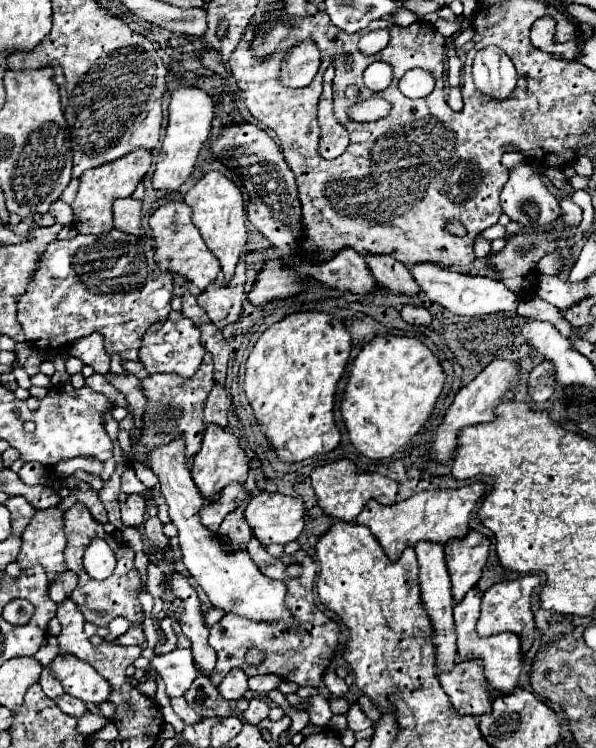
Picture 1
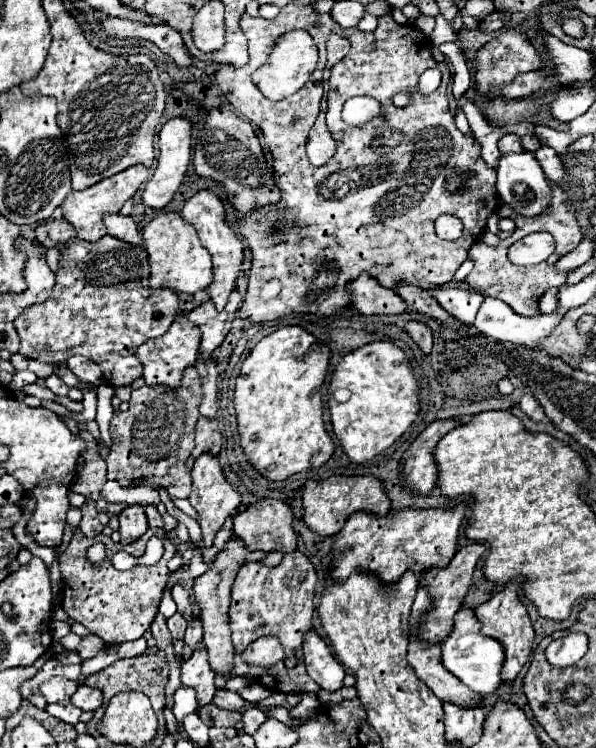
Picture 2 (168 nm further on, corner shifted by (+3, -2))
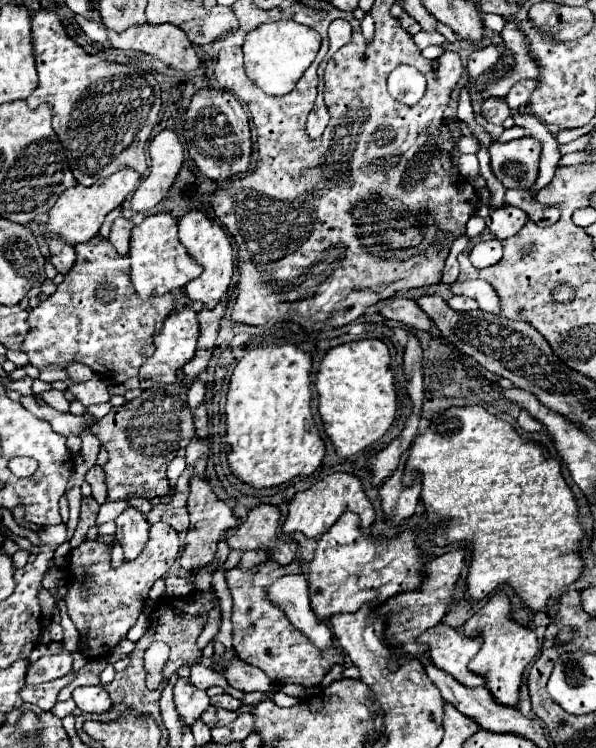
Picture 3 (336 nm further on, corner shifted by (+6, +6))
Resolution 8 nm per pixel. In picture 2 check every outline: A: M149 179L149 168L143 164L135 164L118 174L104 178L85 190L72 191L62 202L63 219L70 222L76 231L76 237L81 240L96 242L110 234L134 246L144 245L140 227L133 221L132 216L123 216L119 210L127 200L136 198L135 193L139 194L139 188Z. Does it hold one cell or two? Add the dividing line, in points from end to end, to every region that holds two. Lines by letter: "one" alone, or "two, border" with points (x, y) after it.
A: two, border (119, 212), (107, 212), (102, 217), (107, 233)

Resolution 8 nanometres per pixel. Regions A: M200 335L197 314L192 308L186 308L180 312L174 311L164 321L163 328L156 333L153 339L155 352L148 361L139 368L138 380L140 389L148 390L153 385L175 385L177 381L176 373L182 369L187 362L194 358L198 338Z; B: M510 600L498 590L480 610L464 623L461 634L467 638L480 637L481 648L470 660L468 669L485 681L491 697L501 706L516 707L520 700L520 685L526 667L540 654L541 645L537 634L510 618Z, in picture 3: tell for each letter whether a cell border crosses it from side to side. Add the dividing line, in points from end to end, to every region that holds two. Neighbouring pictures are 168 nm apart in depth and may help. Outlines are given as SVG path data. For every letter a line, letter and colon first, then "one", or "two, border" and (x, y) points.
A: one
B: one

